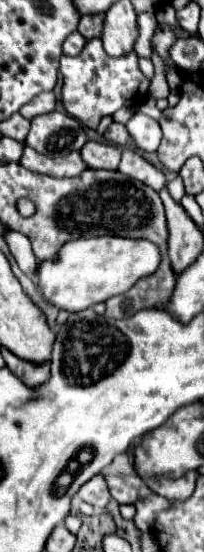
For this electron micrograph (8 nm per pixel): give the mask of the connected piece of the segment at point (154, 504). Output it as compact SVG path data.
M149 497L149 499L137 501L135 507L137 507L137 515L135 515L137 529L143 533L149 533L153 531L153 521L157 513L171 509L171 503L165 497Z

